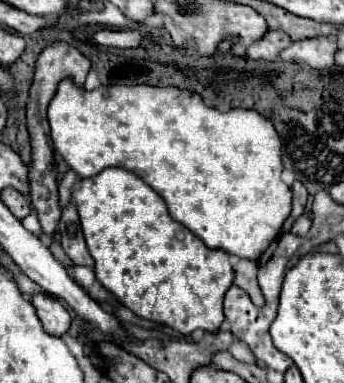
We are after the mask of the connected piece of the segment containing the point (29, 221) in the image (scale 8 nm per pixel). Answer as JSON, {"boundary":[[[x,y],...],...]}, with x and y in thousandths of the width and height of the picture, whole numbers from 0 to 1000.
{"boundary":[[[87,554],[87,559],[70,569],[70,595],[76,595],[81,606],[105,611],[116,627],[128,627],[128,606],[122,606],[122,590],[116,590],[116,580],[110,580],[105,554]]]}

